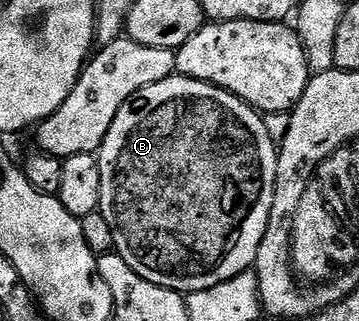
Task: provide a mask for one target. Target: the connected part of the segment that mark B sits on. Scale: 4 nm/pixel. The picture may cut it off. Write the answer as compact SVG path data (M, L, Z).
M177 74L170 76L164 82L144 86L144 90L140 90L132 99L126 100L124 106L120 106L120 114L116 114L102 147L96 153L100 166L98 207L104 218L108 218L108 226L112 226L114 252L120 258L124 258L124 262L128 262L128 266L132 266L132 270L136 270L140 278L148 278L148 282L156 282L156 286L171 288L183 294L208 290L208 286L228 282L228 278L236 278L236 274L251 271L255 267L260 242L264 242L264 234L268 230L272 214L274 183L278 177L278 154L276 143L265 130L263 117L231 92Z

